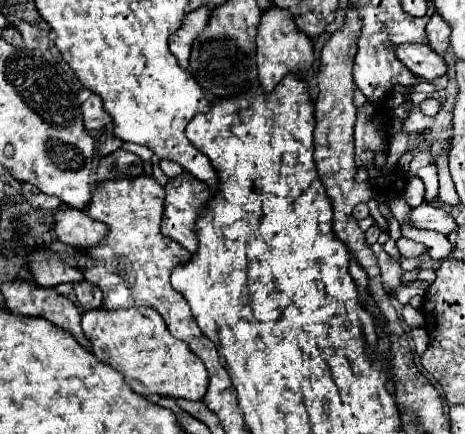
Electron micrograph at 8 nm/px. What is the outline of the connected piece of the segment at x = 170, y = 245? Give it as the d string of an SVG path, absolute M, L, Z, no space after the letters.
M152 177L104 181L92 193L88 215L106 223L110 235L100 245L80 251L78 267L82 271L92 269L92 283L104 293L106 309L122 309L134 305L146 305L156 309L168 325L168 331L190 343L194 337L202 337L188 303L180 291L170 285L170 275L178 265L190 261L190 253L176 241L160 233L160 221L164 211L164 189Z

